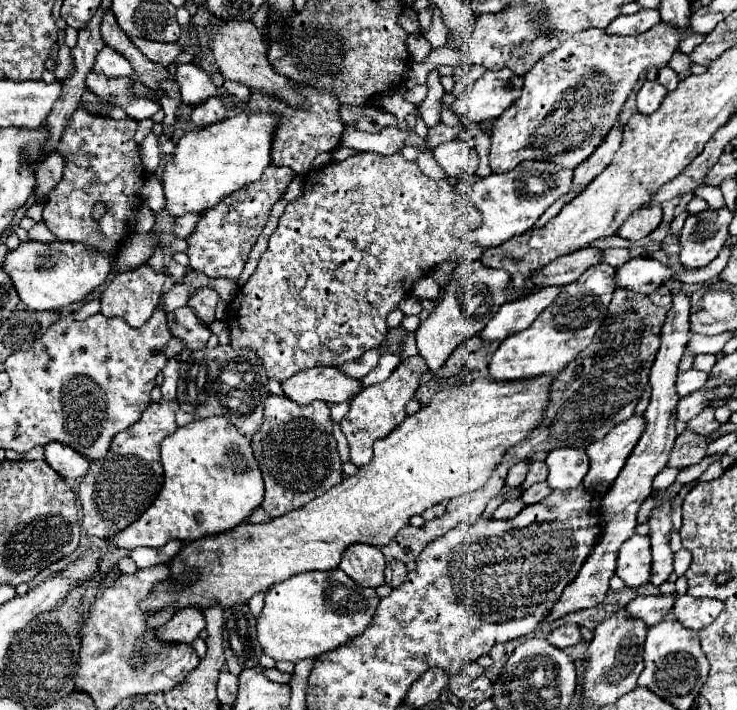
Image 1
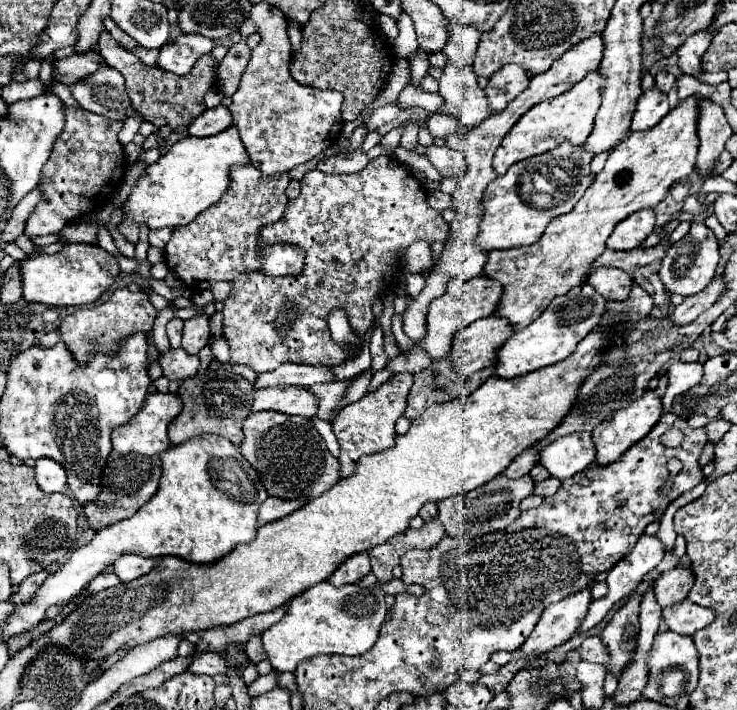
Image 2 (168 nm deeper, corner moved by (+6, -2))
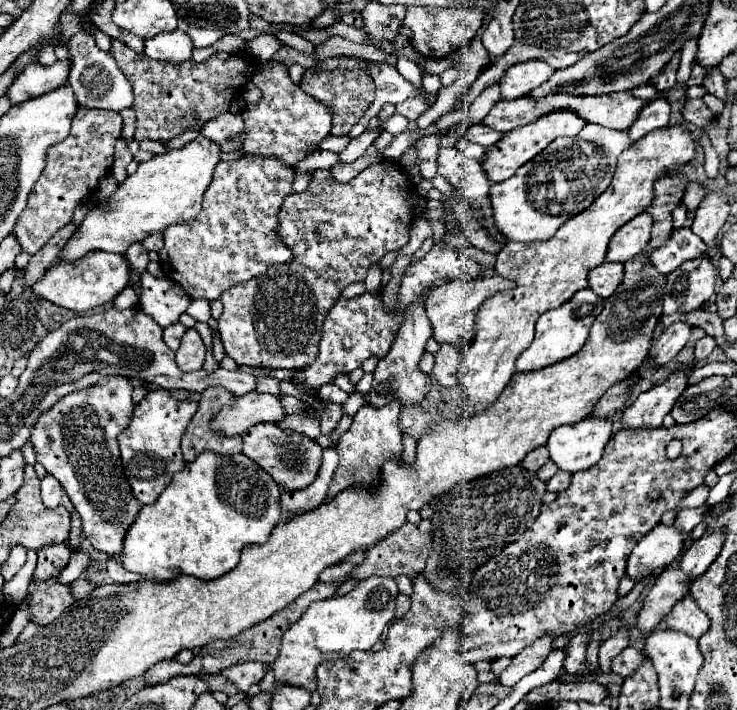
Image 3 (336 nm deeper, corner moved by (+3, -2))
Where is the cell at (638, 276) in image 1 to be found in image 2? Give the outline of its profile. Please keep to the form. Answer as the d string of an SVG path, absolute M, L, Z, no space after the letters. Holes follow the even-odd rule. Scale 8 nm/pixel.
M597 267L589 271L587 283L605 299L625 299L631 291L633 279L617 267Z

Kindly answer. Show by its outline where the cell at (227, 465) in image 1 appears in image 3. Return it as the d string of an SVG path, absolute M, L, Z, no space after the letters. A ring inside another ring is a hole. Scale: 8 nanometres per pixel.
M204 451L174 475L172 483L162 491L156 503L140 509L136 521L124 535L122 551L110 559L116 559L128 571L136 571L148 579L154 577L156 581L168 581L174 575L216 579L234 569L240 559L240 551L246 545L268 541L272 527L280 519L278 495L280 487L276 485L276 481L272 481L272 477L244 453L220 455Z

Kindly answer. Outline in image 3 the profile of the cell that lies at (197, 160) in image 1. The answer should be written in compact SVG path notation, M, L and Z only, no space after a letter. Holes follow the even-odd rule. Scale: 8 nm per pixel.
M198 137L178 151L154 155L150 161L140 163L138 171L118 187L108 203L94 207L84 217L80 231L66 243L60 259L74 261L94 249L124 253L134 241L142 241L152 233L162 233L170 225L196 219L202 209L202 197L212 183L214 167L220 163L220 155L220 145Z

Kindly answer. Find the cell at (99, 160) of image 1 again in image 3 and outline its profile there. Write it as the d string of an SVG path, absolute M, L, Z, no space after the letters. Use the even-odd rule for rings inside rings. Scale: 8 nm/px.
M82 107L76 111L70 135L60 145L54 145L52 153L48 153L48 165L36 181L24 213L16 221L14 235L18 237L22 251L34 255L58 229L72 221L72 213L78 203L84 197L90 197L98 189L100 179L110 173L114 163L114 145L120 131L122 117L118 113Z

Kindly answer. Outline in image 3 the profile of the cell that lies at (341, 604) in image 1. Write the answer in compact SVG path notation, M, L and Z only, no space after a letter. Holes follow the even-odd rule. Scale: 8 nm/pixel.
M370 577L360 581L350 593L316 601L308 607L304 617L290 625L282 637L280 653L272 663L276 681L286 685L316 689L316 667L322 661L334 661L348 653L362 649L370 651L382 637L386 625L396 617L398 587L392 577Z

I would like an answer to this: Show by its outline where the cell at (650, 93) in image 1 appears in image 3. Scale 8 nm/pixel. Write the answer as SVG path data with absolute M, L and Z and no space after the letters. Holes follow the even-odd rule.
M664 97L652 99L640 109L636 121L628 129L628 135L632 141L638 141L646 133L660 129L660 127L666 127L668 119L670 119L670 103Z

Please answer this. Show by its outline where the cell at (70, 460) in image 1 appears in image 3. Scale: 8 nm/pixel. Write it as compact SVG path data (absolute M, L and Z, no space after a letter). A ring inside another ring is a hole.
M46 473L40 487L42 487L42 501L44 501L46 507L56 507L56 505L60 505L60 497L62 497L62 491L64 491L64 489L62 489L60 481L56 481L54 475Z

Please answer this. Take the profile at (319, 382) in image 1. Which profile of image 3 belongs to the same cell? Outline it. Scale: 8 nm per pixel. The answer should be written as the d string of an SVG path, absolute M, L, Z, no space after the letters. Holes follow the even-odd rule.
M248 393L242 397L236 397L234 405L224 407L216 421L214 427L216 433L224 435L236 435L244 433L248 427L260 423L260 421L282 421L288 413L284 411L280 399L270 393Z

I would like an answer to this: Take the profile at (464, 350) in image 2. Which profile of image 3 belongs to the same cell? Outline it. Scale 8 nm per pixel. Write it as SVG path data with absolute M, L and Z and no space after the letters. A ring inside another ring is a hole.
M444 343L440 347L440 351L434 355L434 359L436 359L436 363L432 369L432 377L436 377L436 381L444 387L454 387L458 383L456 371L458 371L460 351L454 345Z

